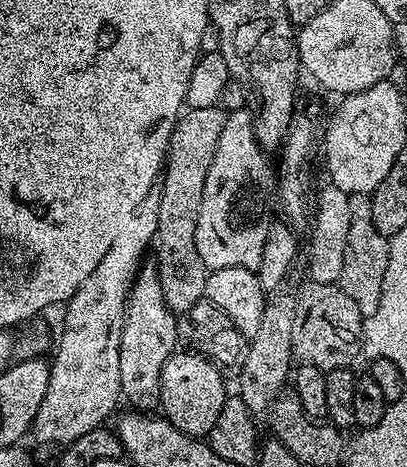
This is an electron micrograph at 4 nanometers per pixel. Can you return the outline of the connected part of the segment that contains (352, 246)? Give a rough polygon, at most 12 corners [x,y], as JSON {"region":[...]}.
{"region":[[350,194],[341,290],[363,318],[378,312],[389,239],[372,199]]}

